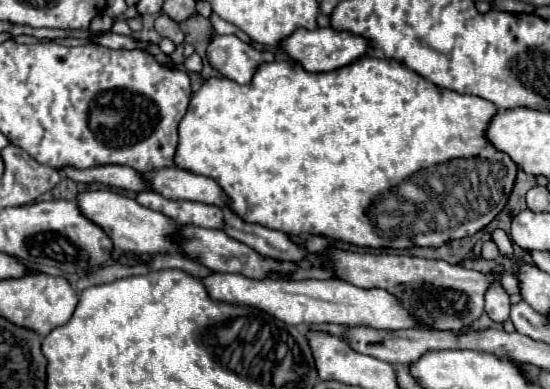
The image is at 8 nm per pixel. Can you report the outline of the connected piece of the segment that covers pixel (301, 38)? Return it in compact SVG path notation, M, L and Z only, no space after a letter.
M317 28L317 30L295 30L289 38L279 42L279 48L299 66L303 66L307 72L331 72L341 66L347 66L349 62L365 56L369 42L361 36L349 34L349 32L335 32L331 28Z

